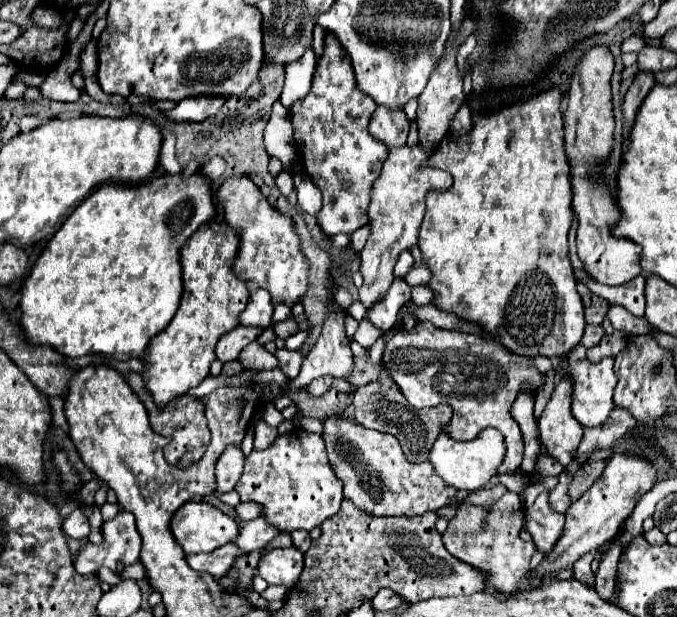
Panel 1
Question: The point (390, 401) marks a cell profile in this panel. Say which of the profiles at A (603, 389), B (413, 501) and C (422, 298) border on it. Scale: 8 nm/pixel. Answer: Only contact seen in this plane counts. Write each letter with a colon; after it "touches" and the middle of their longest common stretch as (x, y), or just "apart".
A: apart
B: touches (392, 436)
C: apart

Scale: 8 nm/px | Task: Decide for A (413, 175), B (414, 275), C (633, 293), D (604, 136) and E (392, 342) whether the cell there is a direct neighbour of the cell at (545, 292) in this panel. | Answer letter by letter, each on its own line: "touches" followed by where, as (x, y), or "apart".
A: touches (433, 189)
B: touches (430, 271)
C: touches (575, 276)
D: touches (569, 166)
E: touches (519, 354)

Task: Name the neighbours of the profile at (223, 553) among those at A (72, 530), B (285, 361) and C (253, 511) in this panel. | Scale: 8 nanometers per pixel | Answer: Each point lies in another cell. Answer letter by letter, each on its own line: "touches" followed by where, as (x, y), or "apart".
A: apart
B: apart
C: apart

